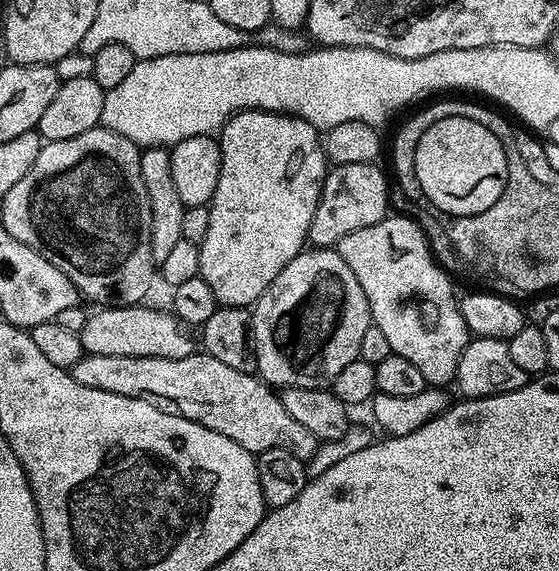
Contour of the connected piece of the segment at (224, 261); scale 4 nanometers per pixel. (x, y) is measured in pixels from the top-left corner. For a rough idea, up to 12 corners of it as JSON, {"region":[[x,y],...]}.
{"region":[[239,111],[200,245],[217,304],[251,308],[305,250],[321,132]]}

